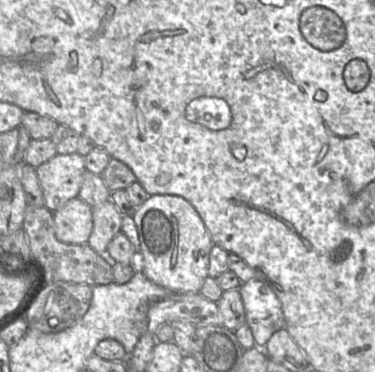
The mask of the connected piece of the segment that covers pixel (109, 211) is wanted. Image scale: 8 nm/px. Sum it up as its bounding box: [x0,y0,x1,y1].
[87,199,122,254]

